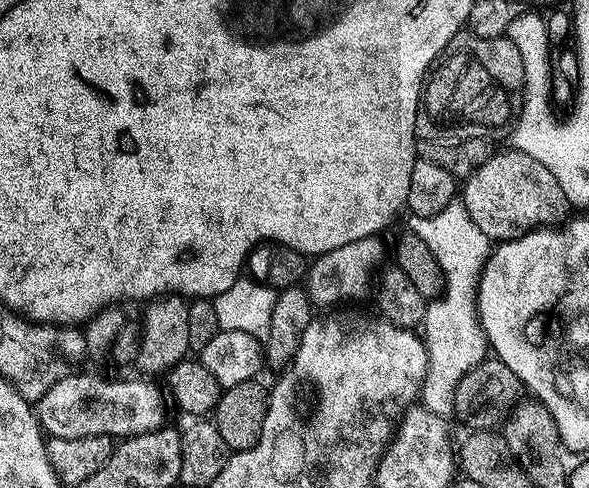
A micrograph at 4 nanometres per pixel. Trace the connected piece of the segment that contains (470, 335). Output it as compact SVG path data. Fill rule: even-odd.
M453 200L448 207L433 216L409 215L408 230L415 233L427 247L433 251L433 259L437 261L443 273L442 292L438 297L428 300L427 310L423 316L421 336L427 342L427 374L423 380L421 394L422 408L430 413L446 415L455 408L455 397L458 387L467 375L488 356L489 346L483 329L479 326L479 309L475 306L475 292L479 289L479 276L483 273L483 265L491 256L491 240L475 223L469 219L468 212L460 200Z

